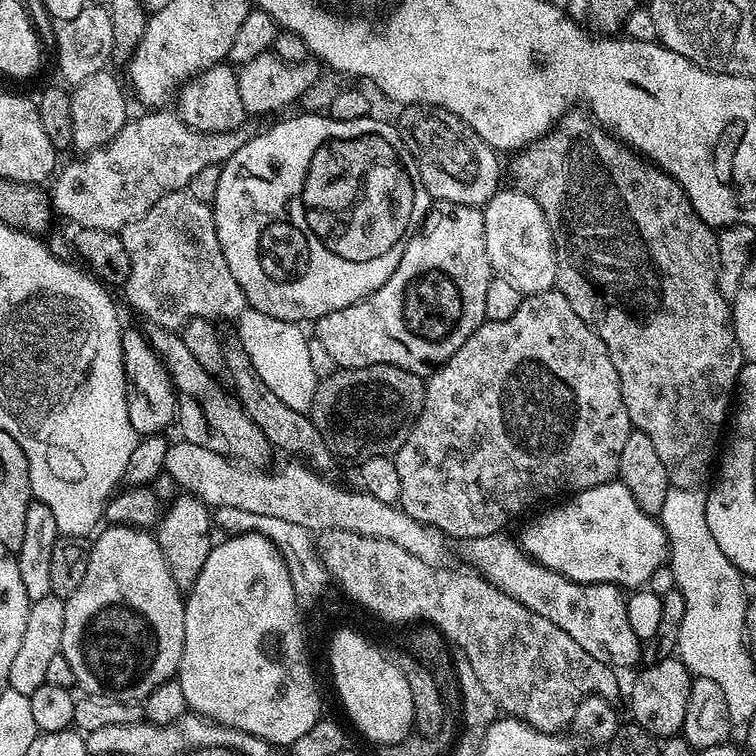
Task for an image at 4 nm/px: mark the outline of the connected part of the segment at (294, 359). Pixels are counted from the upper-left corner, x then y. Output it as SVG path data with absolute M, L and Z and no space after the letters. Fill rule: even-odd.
M245 307L244 312L238 318L238 333L246 354L250 356L253 370L264 368L262 382L277 394L284 392L284 388L300 388L300 392L308 392L308 396L314 398L318 378L314 369L310 367L309 337L299 323L290 320L270 318L270 314L262 314L258 310Z

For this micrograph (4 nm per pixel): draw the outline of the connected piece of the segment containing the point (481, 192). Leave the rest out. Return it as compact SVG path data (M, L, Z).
M408 106L403 109L400 116L400 128L398 124L398 136L404 143L410 159L416 163L416 172L424 183L424 188L432 192L432 200L445 204L465 204L471 208L483 206L488 203L495 192L501 187L500 164L495 149L489 147L483 140L476 139L476 135L470 128L467 128L462 121L445 112L443 108L430 108L427 106Z

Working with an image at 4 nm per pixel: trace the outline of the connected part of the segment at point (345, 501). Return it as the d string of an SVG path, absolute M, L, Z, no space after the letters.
M180 438L176 441L169 443L166 450L166 462L164 463L164 471L170 474L170 477L176 483L177 489L183 490L189 496L196 496L204 505L207 505L209 509L215 510L218 508L229 508L230 510L246 510L250 514L262 514L266 518L283 518L286 522L294 522L297 526L307 528L309 532L313 534L319 534L321 532L353 532L354 534L362 534L363 536L369 536L370 538L378 538L379 540L389 540L394 542L394 546L402 546L402 550L406 550L406 554L414 554L414 558L422 558L422 562L427 564L434 564L437 566L443 565L444 560L444 543L446 543L445 537L441 533L437 532L434 528L429 528L427 524L420 524L414 518L410 518L410 514L406 514L404 509L397 506L395 503L389 502L387 499L379 500L374 498L372 493L363 490L355 490L356 492L347 492L344 488L339 488L336 484L331 484L326 480L320 472L313 470L304 462L292 462L296 464L284 464L281 468L276 468L273 472L264 472L263 467L260 466L245 466L227 456L222 454L214 454L214 450L206 450L206 446L201 444L195 444L189 440Z

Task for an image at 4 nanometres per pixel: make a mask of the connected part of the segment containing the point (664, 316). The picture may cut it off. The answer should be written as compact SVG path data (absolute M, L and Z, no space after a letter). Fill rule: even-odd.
M580 110L565 112L547 134L527 148L521 148L511 157L513 180L511 183L517 192L525 192L530 198L534 198L534 202L542 206L542 214L546 214L548 228L552 231L552 246L556 249L555 287L566 298L566 302L574 306L574 314L578 314L578 318L582 318L582 322L590 325L598 334L598 338L602 338L610 354L610 362L614 362L614 370L618 370L622 402L626 406L626 414L630 418L633 429L646 434L646 438L654 442L654 451L658 453L658 458L662 458L662 466L666 466L668 483L671 487L700 488L703 480L708 476L708 471L710 476L717 463L716 443L720 440L720 431L723 430L724 419L728 416L728 403L731 402L732 396L734 400L740 371L746 362L742 350L736 345L736 331L732 325L729 297L722 295L718 290L720 267L718 266L717 233L708 224L702 222L702 218L698 218L694 206L690 206L682 186L673 176L663 172L647 159L625 150L592 119L591 115L581 112Z

